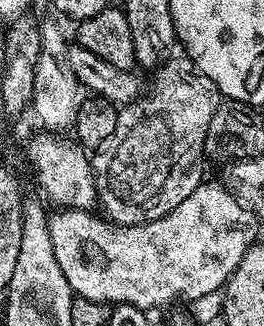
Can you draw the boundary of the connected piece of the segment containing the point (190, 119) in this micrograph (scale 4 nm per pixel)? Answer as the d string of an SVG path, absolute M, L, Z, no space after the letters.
M188 58L164 61L152 73L153 81L148 81L147 91L141 99L124 105L118 111L115 131L107 142L100 144L92 153L93 177L97 187L97 204L100 211L112 223L119 225L142 224L155 218L163 218L191 190L203 183L201 176L201 159L207 156L207 141L211 135L211 118L215 118L215 110L219 110L223 99L220 90L203 74L193 61Z

